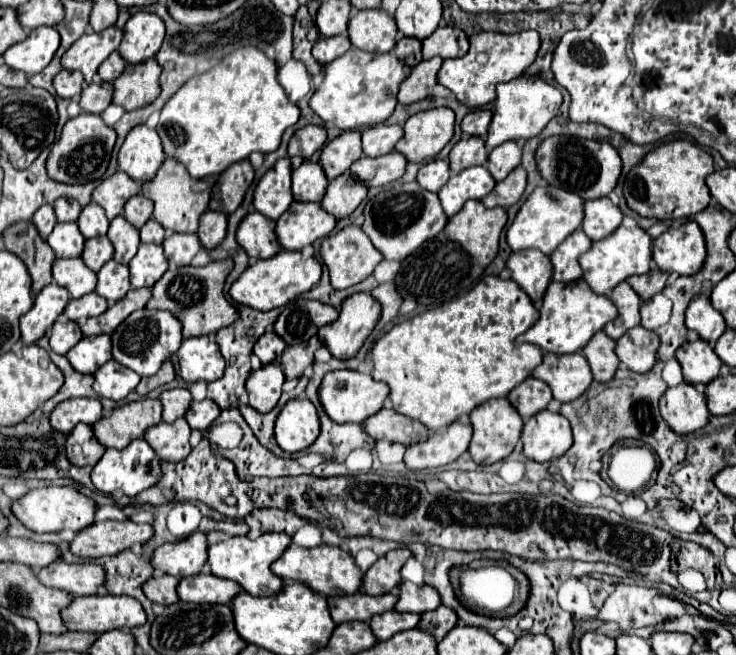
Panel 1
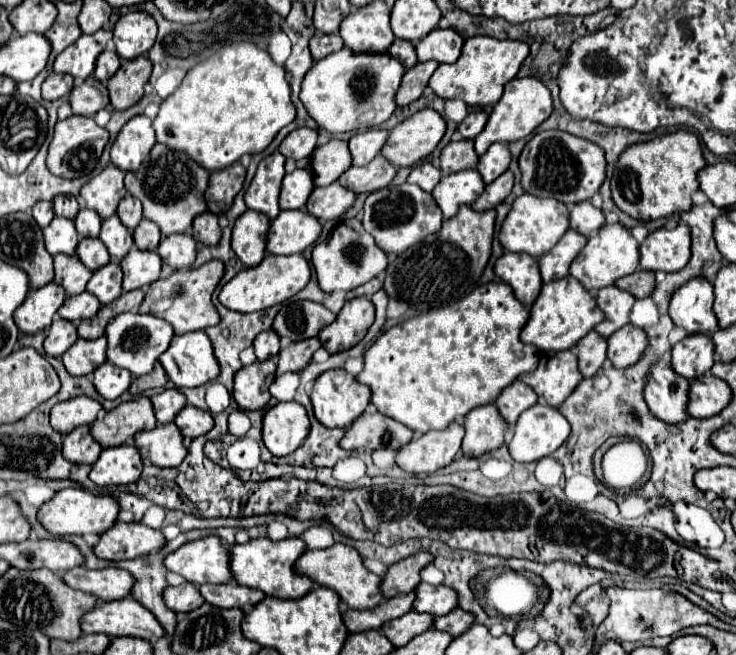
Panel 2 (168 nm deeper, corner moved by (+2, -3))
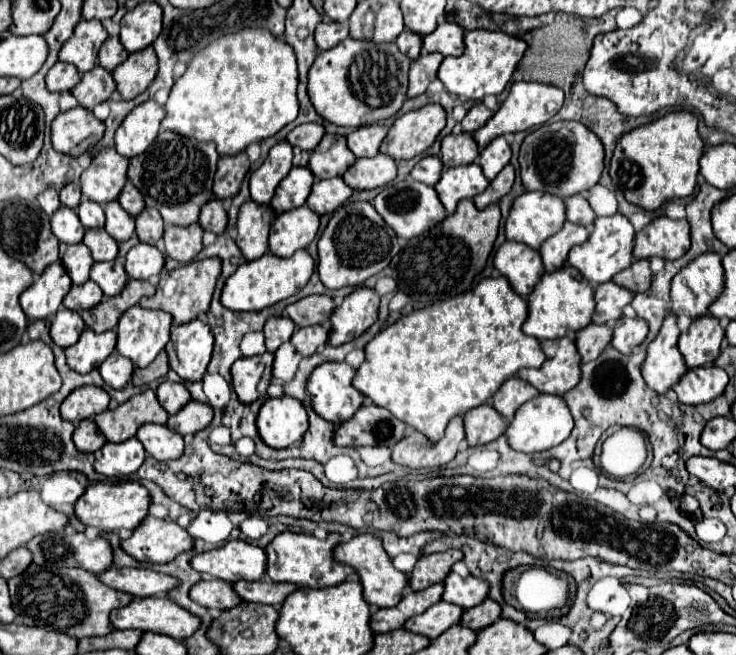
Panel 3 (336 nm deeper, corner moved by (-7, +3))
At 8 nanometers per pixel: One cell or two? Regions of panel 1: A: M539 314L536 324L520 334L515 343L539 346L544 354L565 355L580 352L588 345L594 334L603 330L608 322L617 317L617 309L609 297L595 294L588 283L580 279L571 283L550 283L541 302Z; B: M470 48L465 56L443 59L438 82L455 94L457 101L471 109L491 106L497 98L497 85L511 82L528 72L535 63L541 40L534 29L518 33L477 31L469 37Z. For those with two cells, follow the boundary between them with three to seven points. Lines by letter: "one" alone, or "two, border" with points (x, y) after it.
A: one
B: one

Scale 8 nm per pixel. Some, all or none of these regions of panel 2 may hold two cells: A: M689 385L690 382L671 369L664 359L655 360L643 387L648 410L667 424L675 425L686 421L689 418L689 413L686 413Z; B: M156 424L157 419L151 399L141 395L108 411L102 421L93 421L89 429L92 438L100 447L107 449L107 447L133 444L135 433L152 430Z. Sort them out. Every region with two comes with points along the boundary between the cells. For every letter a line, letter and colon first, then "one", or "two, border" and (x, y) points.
A: one
B: one

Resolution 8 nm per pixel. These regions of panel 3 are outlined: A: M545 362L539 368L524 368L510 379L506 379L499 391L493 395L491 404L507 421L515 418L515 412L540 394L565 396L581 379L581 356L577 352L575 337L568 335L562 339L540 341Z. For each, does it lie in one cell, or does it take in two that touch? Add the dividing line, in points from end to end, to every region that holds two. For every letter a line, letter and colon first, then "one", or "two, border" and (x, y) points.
A: two, border (516, 375), (532, 384), (539, 394)

